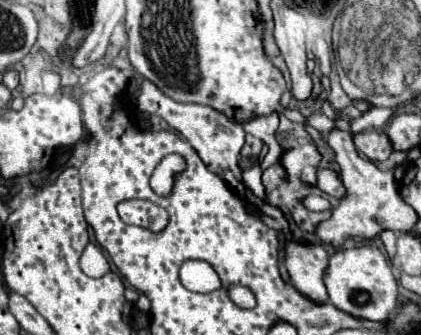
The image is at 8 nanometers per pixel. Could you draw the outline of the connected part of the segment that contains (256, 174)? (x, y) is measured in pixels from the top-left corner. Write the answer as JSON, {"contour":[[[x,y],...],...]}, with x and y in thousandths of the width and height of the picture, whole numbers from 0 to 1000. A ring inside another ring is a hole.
{"contour":[[[599,496],[599,501],[580,507],[575,531],[580,531],[580,549],[589,561],[627,561],[627,549],[622,549],[622,501],[618,496]]]}

